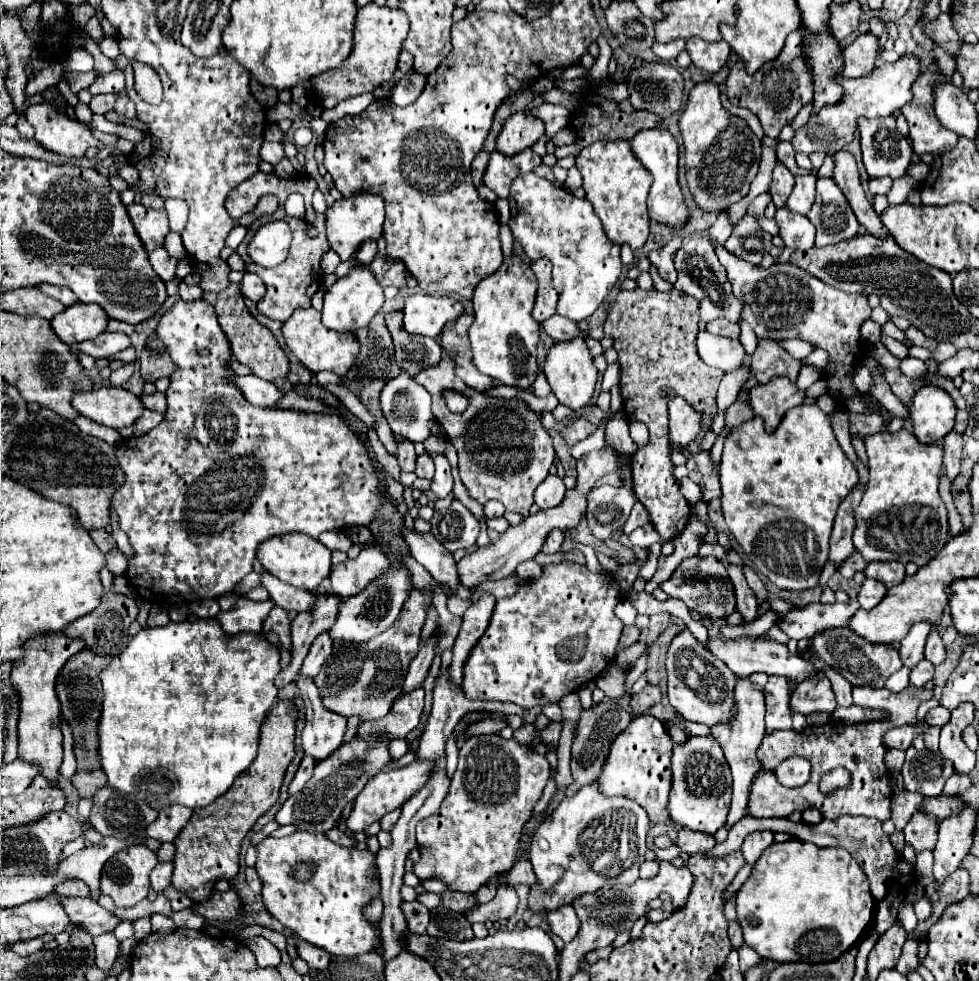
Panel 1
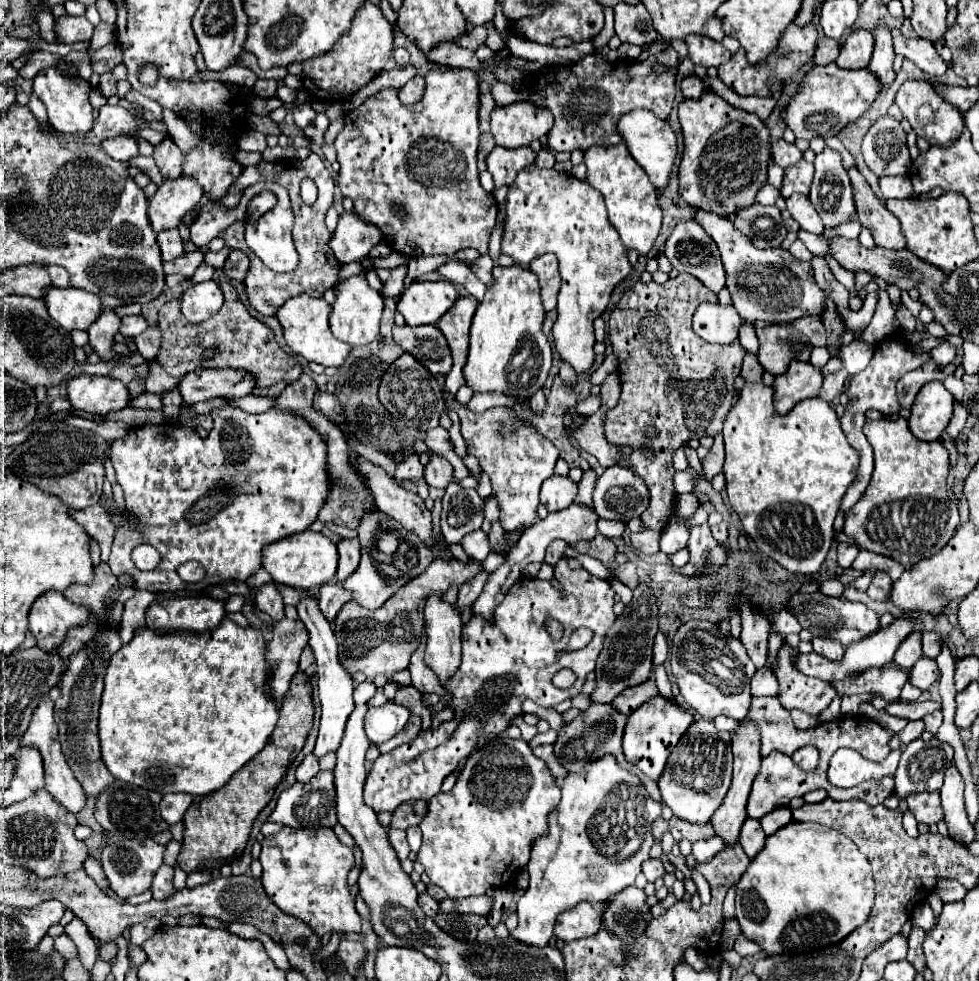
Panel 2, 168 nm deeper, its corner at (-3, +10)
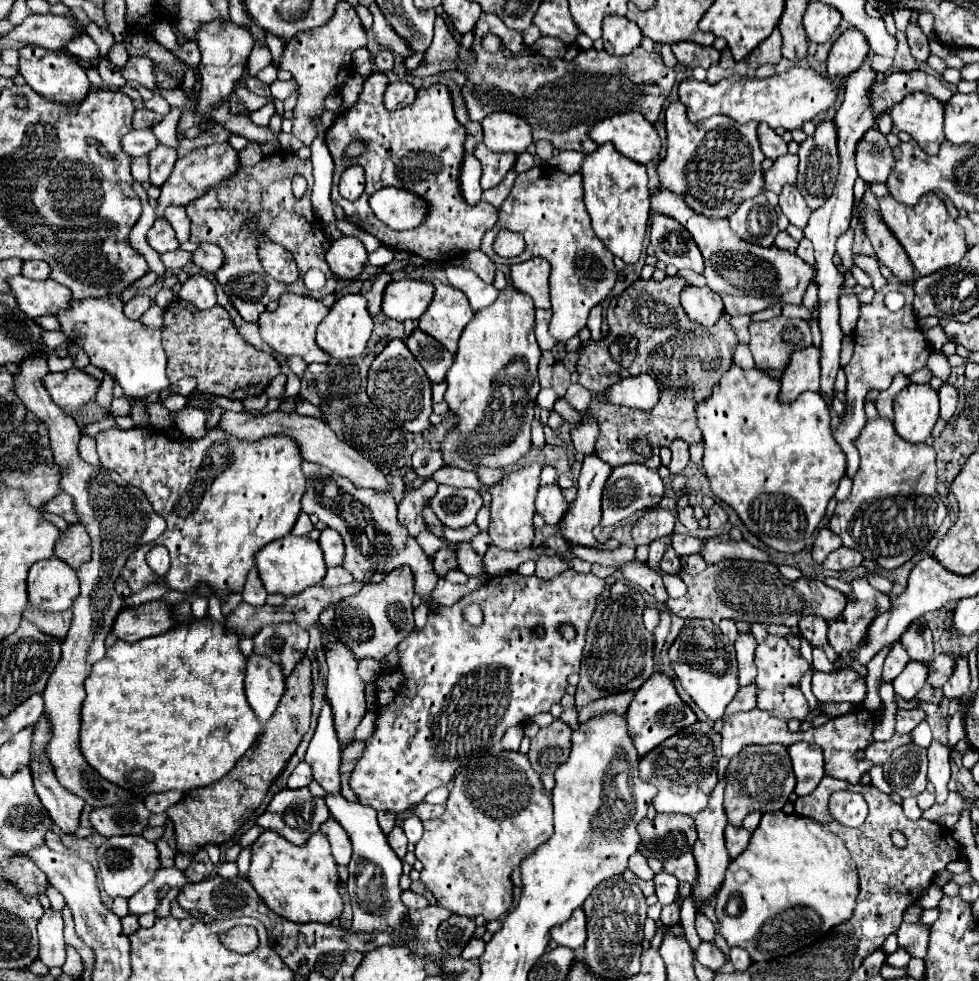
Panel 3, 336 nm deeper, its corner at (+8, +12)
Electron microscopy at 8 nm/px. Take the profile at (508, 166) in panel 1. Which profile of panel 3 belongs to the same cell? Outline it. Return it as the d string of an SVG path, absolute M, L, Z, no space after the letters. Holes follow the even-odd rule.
M478 144L478 148L474 150L474 156L482 162L482 188L484 190L498 186L502 178L506 176L506 172L514 168L514 162L516 162L514 152L498 154L498 152L488 150L484 144Z

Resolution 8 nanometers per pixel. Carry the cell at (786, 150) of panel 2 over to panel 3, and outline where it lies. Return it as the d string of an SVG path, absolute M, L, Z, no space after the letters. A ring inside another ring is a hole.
M758 124L758 140L764 156L770 160L776 160L778 156L784 156L788 152L786 142L774 130L770 130L768 124Z

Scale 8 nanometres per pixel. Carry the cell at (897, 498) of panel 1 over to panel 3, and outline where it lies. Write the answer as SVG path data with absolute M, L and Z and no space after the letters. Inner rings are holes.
M886 418L868 420L854 444L860 452L860 468L854 476L850 496L838 502L836 512L830 518L830 530L842 538L842 544L846 548L862 552L862 556L874 560L880 570L890 572L922 552L946 518L946 506L936 492L936 452L932 448L932 442L912 444L902 440L896 434L892 422Z

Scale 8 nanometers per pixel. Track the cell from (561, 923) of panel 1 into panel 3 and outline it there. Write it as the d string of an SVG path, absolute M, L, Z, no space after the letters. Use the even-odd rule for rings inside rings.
M576 908L570 920L566 920L564 924L552 928L550 936L558 946L566 946L580 952L586 942L586 918L582 908Z

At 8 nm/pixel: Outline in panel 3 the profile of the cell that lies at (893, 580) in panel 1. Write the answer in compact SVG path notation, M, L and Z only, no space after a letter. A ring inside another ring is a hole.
M842 546L842 548L834 550L834 552L822 562L822 566L824 566L826 570L850 570L850 568L854 568L854 566L860 566L860 562L862 562L862 554L860 554L860 552Z

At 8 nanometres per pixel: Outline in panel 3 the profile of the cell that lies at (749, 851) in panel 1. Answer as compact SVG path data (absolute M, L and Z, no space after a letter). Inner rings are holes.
M726 826L726 830L724 830L724 838L726 838L726 848L728 848L728 854L730 854L730 858L736 858L736 856L740 856L740 852L742 850L746 850L746 846L750 844L750 832L748 830L744 830L742 826Z

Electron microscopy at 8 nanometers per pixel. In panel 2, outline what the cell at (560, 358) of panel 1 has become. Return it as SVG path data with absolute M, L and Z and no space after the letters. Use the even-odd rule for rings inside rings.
M535 164L527 166L517 174L515 182L509 186L507 194L507 216L505 216L505 234L503 234L503 254L509 254L517 264L529 264L533 258L543 256L545 252L553 252L559 260L561 272L561 294L557 302L557 320L553 324L553 344L563 362L569 362L577 376L587 372L595 362L595 336L593 336L593 320L603 314L607 308L609 296L613 288L631 272L631 264L627 262L627 248L621 246L621 238L617 238L617 230L609 226L607 210L601 194L589 186L585 180L577 180L571 174L559 174L555 170L539 168Z

